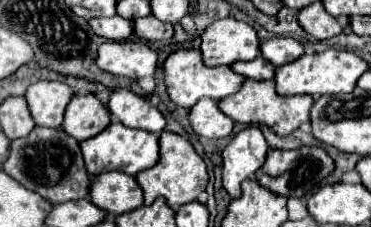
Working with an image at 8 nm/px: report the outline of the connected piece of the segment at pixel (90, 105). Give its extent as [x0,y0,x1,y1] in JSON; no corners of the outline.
[61,94,109,142]

